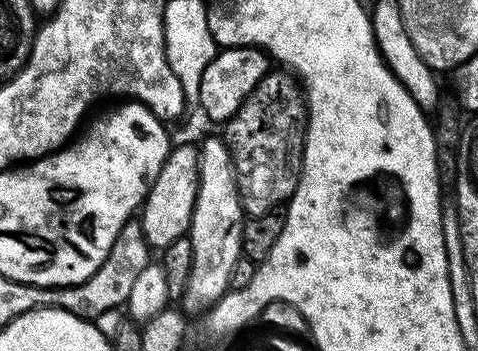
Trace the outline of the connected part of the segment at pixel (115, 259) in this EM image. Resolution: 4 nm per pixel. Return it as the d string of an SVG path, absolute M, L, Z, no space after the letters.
M130 219L123 227L123 231L119 231L119 236L115 238L107 259L103 259L99 271L95 271L91 279L78 285L61 285L58 289L44 290L44 304L50 309L62 309L71 315L86 319L95 319L112 309L121 309L129 300L135 278L143 272L143 267L151 264L149 256L151 256L151 250L143 235L140 220Z

